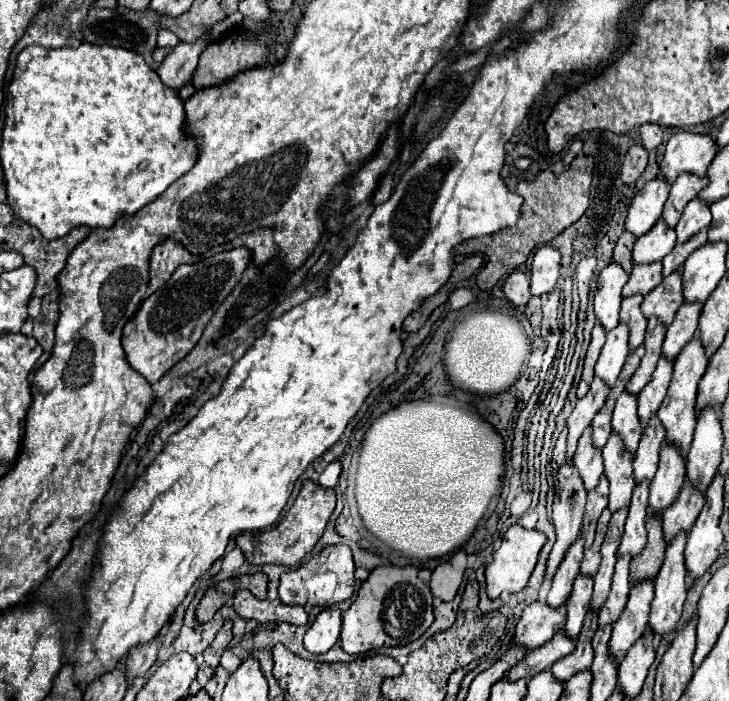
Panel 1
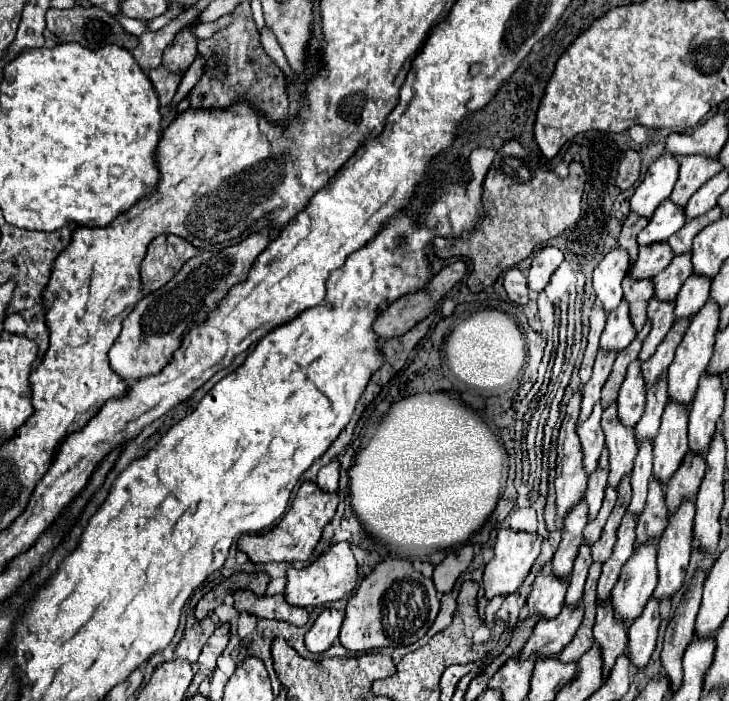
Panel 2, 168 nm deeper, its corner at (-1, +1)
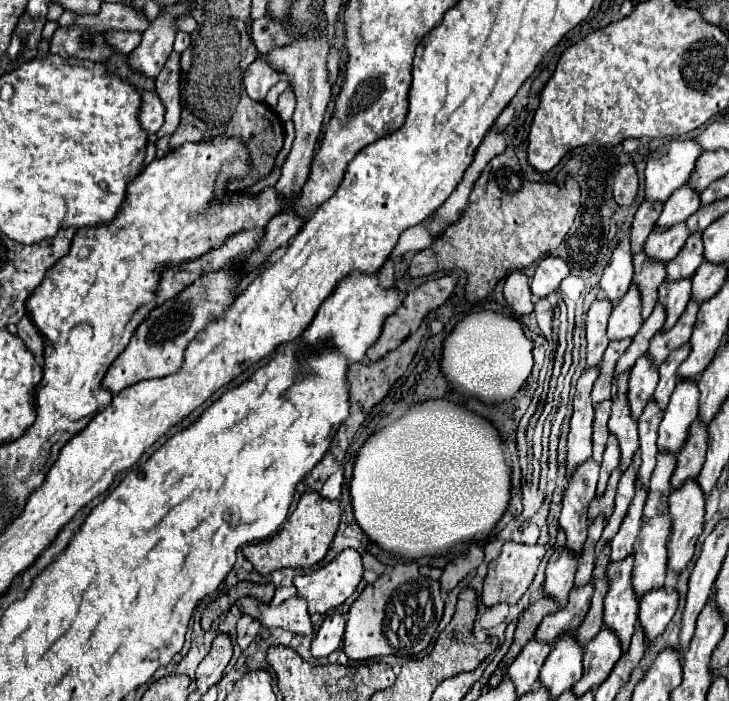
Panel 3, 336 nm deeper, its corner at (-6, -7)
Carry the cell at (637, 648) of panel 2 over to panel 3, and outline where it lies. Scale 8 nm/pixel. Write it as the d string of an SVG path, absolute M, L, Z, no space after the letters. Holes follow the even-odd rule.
M656 588L654 592L646 592L640 598L640 624L646 632L648 640L660 636L666 624L672 620L678 608L678 592L668 592L666 588Z

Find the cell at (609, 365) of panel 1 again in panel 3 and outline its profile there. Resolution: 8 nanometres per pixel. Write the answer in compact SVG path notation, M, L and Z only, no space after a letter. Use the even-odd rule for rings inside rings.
M630 284L624 298L618 300L618 304L614 304L614 310L608 320L608 338L624 340L636 336L636 332L642 326L640 312L642 312L642 302L640 302L638 286Z

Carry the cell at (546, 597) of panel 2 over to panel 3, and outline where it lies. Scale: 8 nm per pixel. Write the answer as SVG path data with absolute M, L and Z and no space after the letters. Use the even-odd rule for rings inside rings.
M558 528L558 540L554 544L554 554L548 560L546 566L546 582L544 582L544 594L552 596L560 608L566 606L568 594L574 586L574 574L578 568L578 554L572 554L566 548L566 534L562 528Z

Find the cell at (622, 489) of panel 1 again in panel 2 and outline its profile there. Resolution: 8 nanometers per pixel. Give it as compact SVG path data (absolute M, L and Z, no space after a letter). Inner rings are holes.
M613 402L609 408L603 410L601 420L605 442L609 450L609 486L617 488L623 476L631 474L635 458L637 458L637 444L633 428L625 428L617 418L617 404Z

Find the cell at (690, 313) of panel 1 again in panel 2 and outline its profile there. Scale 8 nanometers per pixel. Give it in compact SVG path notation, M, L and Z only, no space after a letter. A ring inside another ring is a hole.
M691 274L675 300L675 320L691 320L709 300L711 280Z

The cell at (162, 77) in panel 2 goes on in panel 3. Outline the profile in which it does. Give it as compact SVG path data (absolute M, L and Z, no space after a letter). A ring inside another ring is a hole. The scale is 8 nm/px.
M142 92L140 98L142 98L142 108L138 120L148 134L156 134L164 124L164 106L156 92Z

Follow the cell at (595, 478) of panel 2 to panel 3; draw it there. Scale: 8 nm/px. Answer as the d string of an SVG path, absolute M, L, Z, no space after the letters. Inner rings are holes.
M610 434L608 444L606 444L606 450L604 450L602 464L600 464L600 478L598 478L598 490L596 490L596 494L598 494L598 496L606 490L608 476L610 476L610 472L612 472L614 468L618 468L618 460L620 460L618 440L616 440L616 436L614 436L614 434Z

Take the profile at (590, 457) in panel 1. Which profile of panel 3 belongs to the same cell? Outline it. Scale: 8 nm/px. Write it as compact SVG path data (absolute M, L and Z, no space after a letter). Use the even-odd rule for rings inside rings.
M606 400L602 404L598 404L596 408L596 416L594 416L594 454L592 458L600 464L602 460L602 452L608 440L608 418L610 418L610 406L612 400Z

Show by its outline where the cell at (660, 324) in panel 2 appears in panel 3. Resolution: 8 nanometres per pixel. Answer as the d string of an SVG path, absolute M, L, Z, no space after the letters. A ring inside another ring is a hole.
M664 280L660 284L658 302L662 302L666 306L666 314L668 314L664 330L672 328L678 322L690 296L692 296L692 280L674 280L674 282Z

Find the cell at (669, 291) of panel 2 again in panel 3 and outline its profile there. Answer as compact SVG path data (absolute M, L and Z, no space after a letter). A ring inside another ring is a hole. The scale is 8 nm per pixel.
M698 232L698 236L688 236L688 240L682 246L682 250L678 252L678 256L666 264L668 280L680 280L680 278L694 276L694 272L698 270L702 260L704 260L704 256L702 256L702 232Z

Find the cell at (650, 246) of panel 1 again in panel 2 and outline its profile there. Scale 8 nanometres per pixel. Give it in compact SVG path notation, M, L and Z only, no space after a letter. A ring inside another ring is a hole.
M665 200L655 214L651 216L649 224L639 232L639 246L665 242L669 236L673 236L681 226L685 224L685 214L681 208L671 204L671 200Z

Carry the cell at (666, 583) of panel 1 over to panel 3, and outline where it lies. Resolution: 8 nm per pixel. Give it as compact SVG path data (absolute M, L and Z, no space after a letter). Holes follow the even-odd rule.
M686 480L668 498L672 534L668 540L668 568L682 572L694 556L694 546L704 524L704 492L696 480Z

